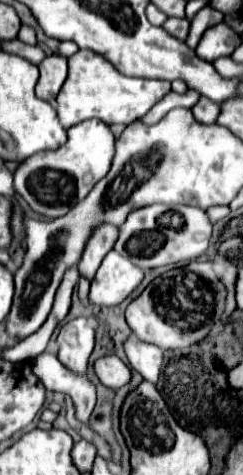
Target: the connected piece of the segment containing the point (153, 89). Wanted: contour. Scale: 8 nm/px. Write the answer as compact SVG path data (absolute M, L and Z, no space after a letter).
M83 49L69 57L69 77L57 95L57 113L65 129L93 117L101 119L107 125L113 123L129 125L135 119L141 119L169 91L171 91L169 81L121 75L101 55Z

